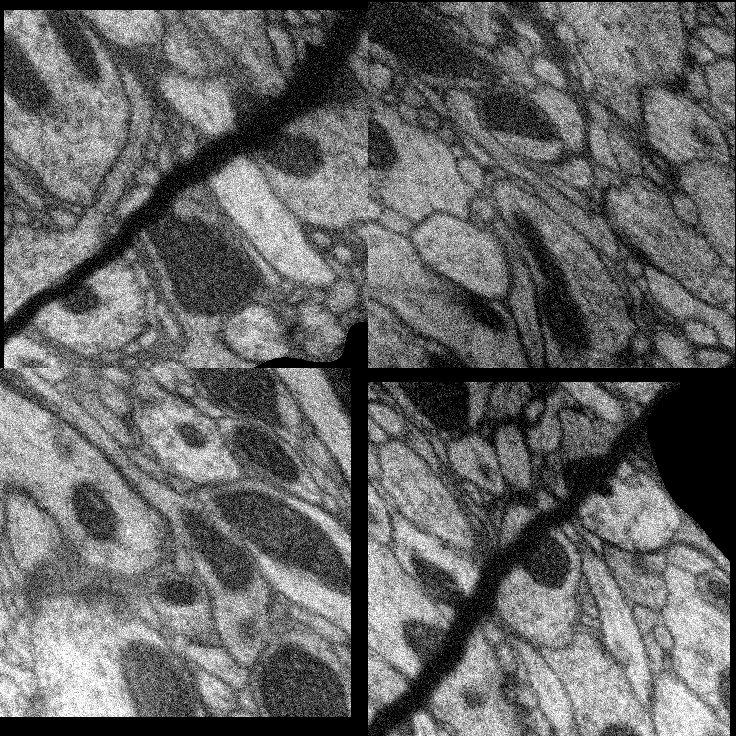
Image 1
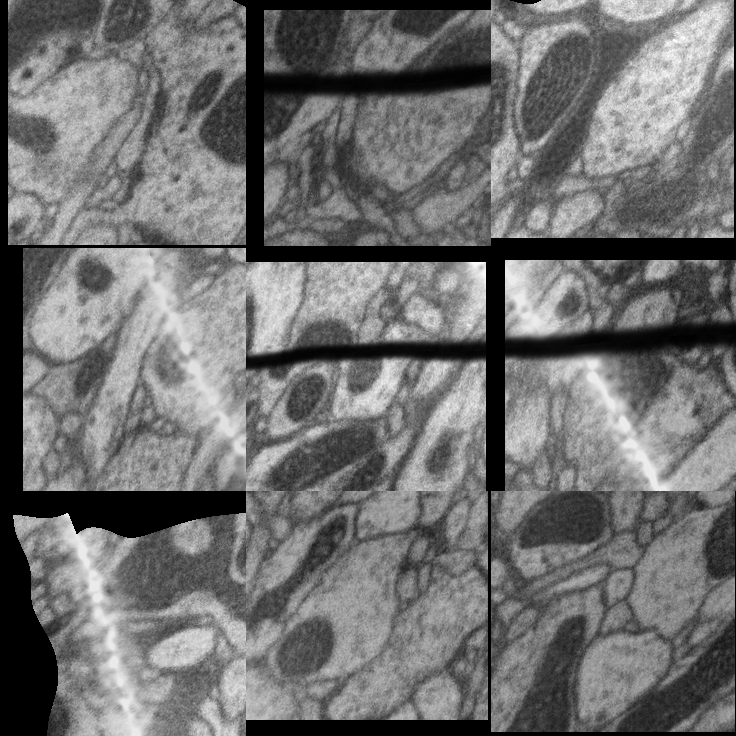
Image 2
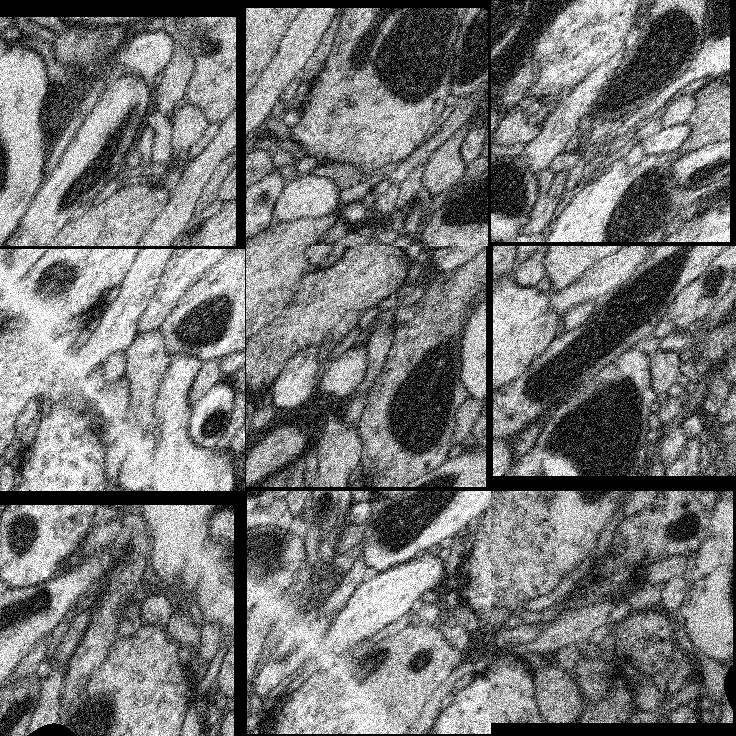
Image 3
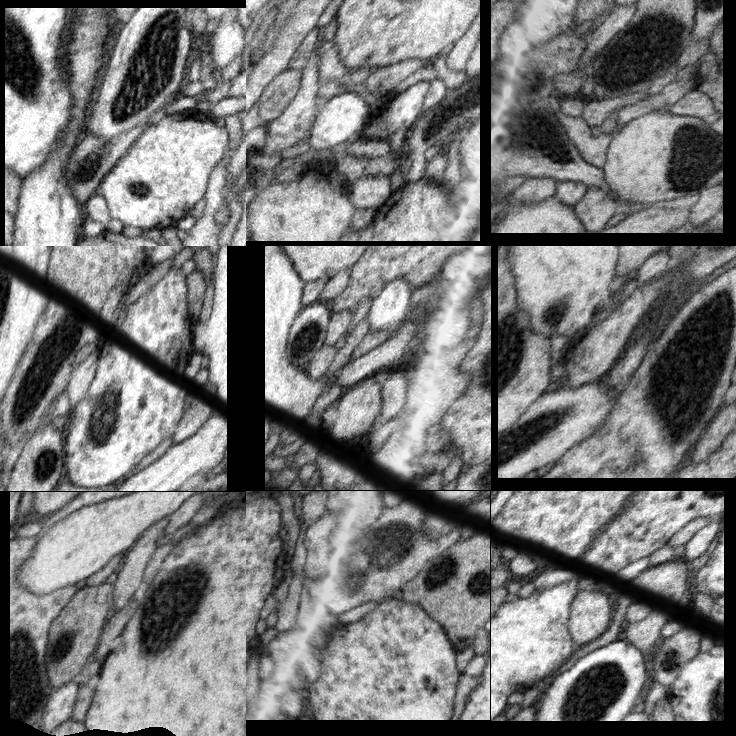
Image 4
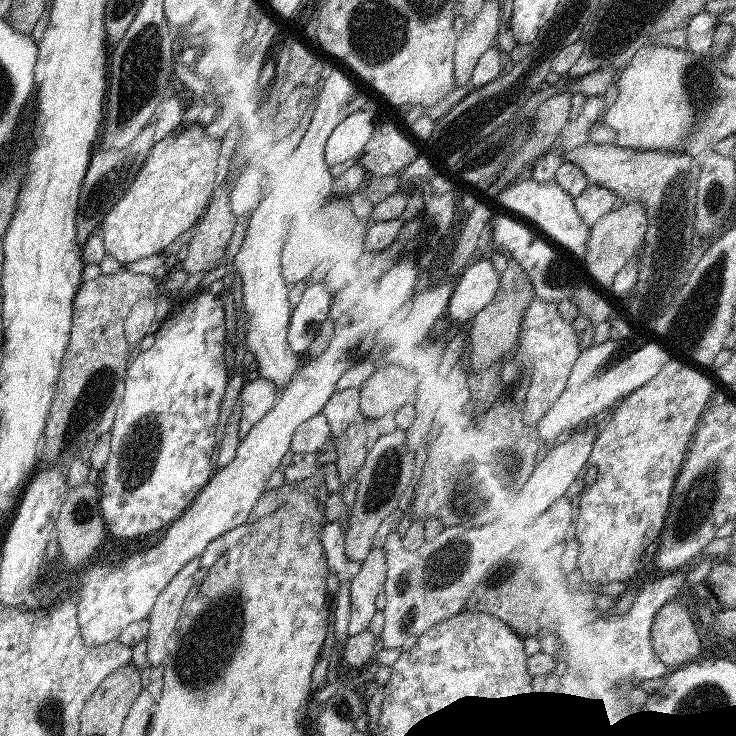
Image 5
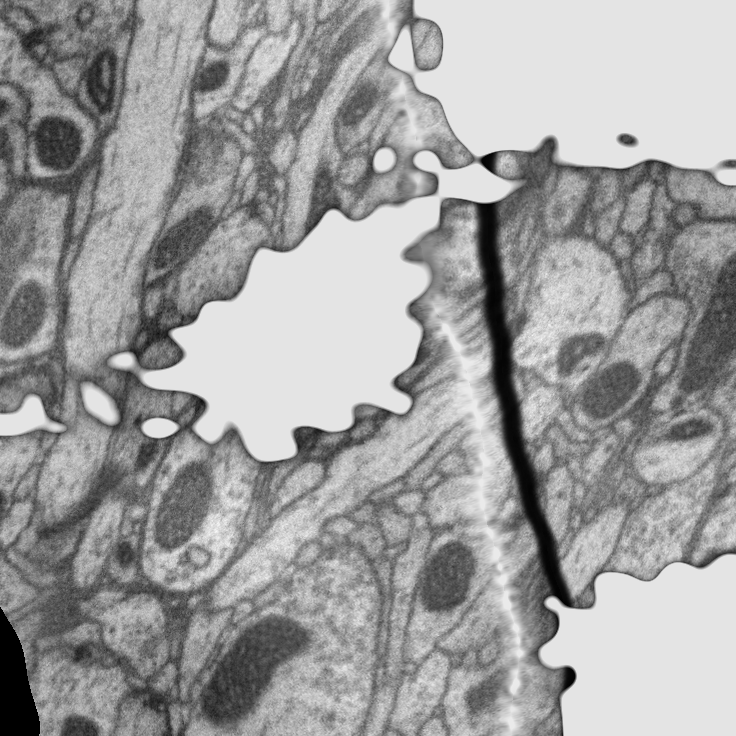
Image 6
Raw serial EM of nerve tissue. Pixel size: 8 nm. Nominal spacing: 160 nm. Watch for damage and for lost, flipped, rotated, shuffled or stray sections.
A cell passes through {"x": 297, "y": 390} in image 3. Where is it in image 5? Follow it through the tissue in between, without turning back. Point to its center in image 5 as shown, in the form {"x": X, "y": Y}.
{"x": 395, "y": 285}

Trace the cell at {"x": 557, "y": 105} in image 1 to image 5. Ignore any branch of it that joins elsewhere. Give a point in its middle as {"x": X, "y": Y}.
{"x": 481, "y": 33}

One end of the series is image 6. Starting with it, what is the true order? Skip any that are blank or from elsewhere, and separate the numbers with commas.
6, 5, 4, 3, 2, 1

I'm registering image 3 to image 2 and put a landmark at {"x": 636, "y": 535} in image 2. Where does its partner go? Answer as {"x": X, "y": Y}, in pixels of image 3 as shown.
{"x": 542, "y": 208}

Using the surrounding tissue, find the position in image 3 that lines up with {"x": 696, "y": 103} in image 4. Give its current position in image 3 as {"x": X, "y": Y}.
{"x": 684, "y": 133}

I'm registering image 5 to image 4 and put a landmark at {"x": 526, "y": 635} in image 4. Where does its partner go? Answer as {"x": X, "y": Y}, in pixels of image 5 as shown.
{"x": 612, "y": 647}

